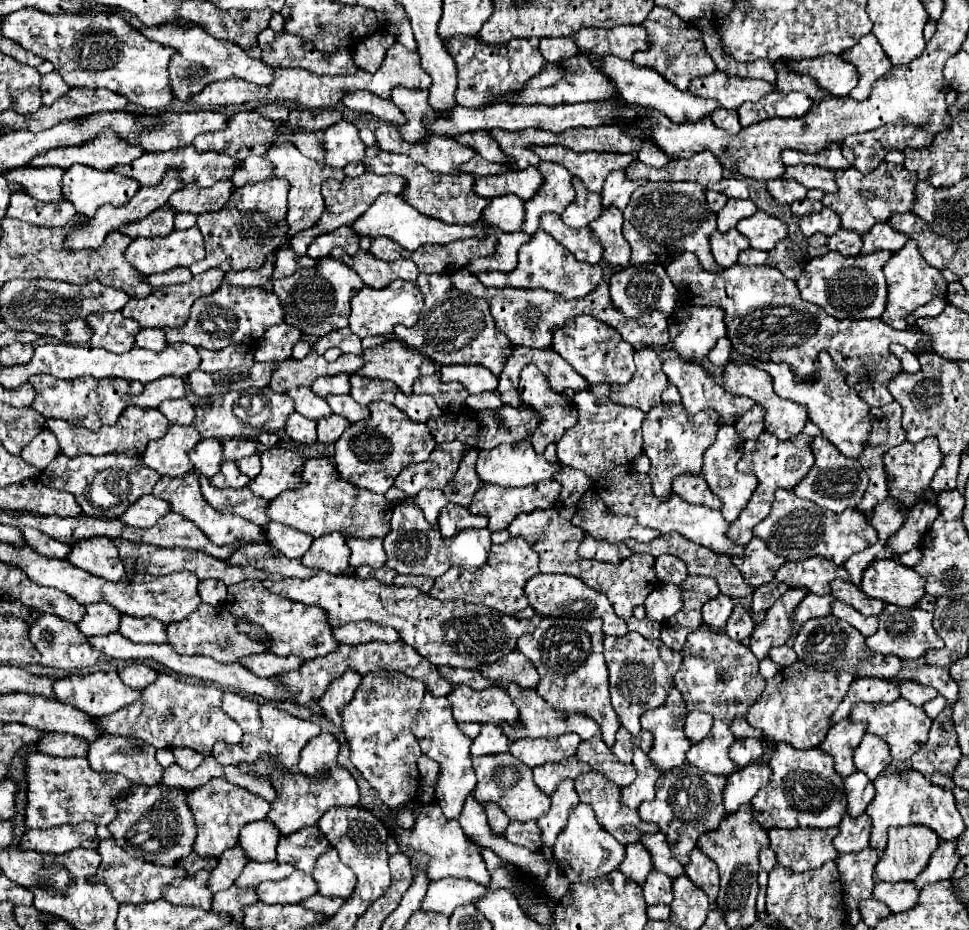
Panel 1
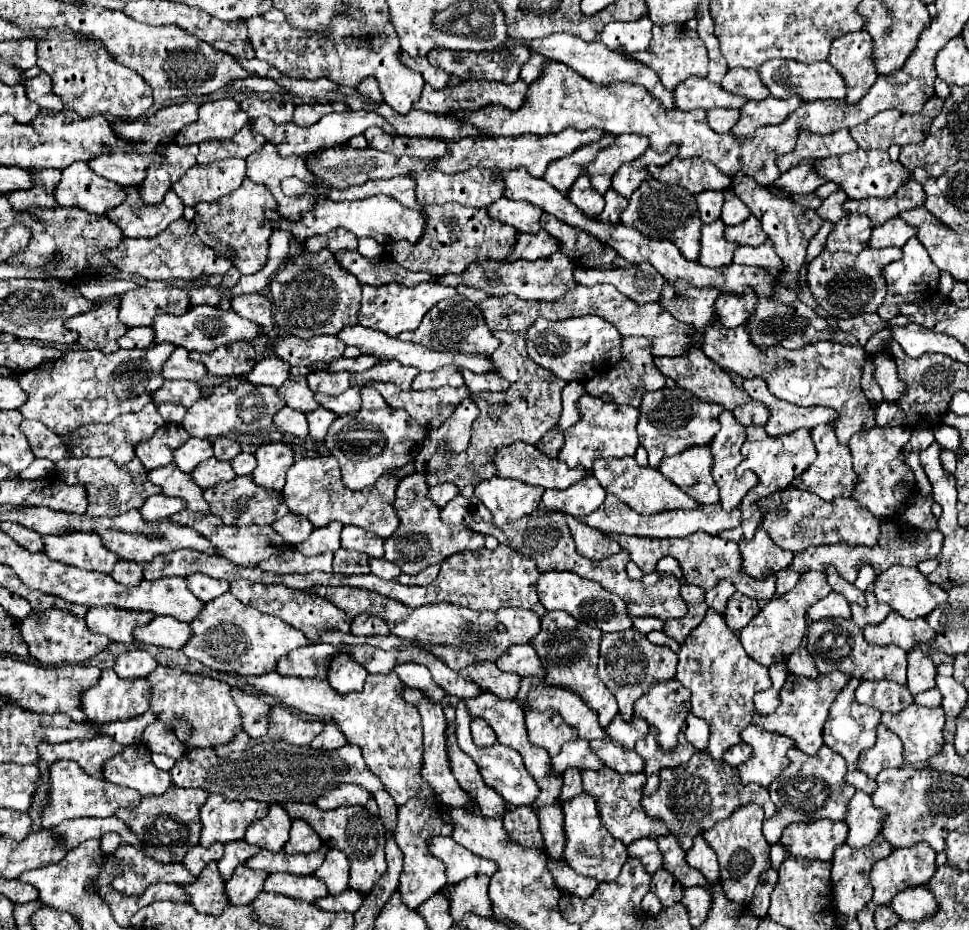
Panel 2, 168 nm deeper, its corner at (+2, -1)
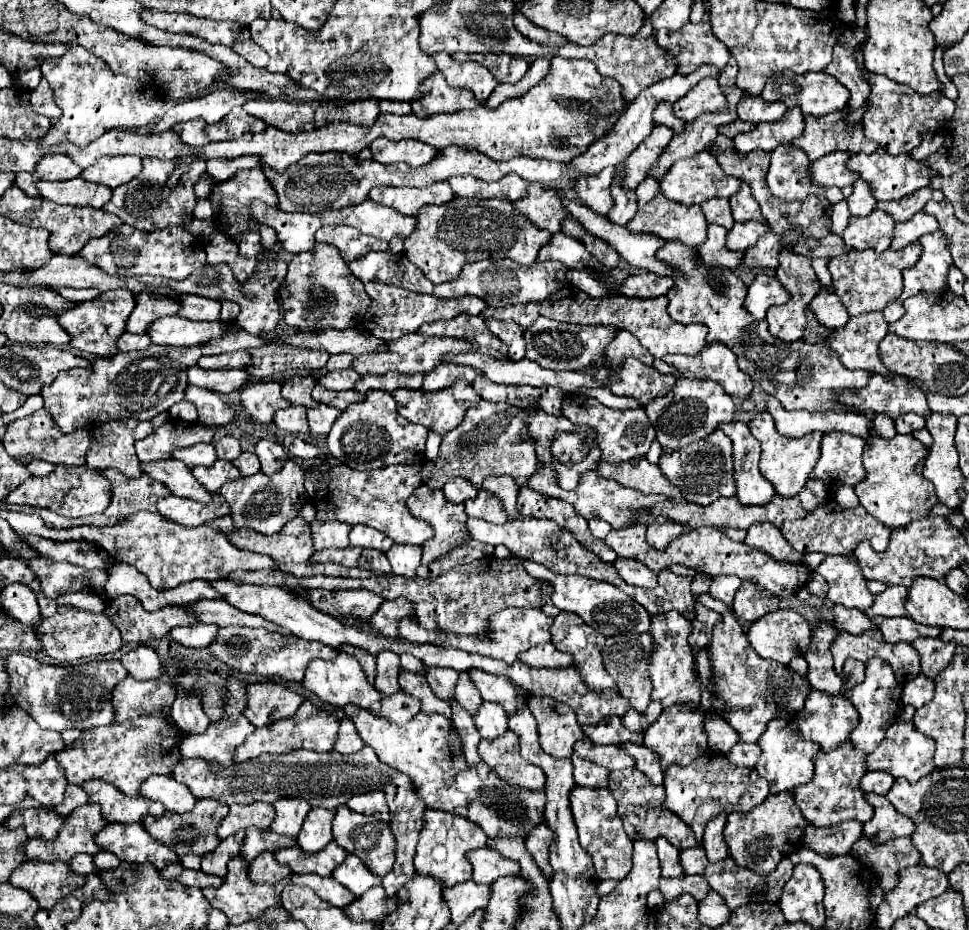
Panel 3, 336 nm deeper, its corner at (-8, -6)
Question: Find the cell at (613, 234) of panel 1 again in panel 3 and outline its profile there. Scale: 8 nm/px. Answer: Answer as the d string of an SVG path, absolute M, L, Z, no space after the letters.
M611 186L611 196L615 200L615 208L607 214L611 222L625 226L637 214L637 198L633 190L619 190L619 186Z

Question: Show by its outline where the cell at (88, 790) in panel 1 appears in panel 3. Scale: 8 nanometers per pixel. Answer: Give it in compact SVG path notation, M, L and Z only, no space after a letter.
M87 780L83 784L89 804L99 804L105 822L139 822L143 816L161 816L165 806L161 802L151 802L143 796L121 794L115 786L101 780Z

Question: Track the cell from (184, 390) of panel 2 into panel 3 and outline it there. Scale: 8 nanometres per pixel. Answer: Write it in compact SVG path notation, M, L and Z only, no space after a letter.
M187 386L185 398L193 406L197 406L199 420L203 424L223 426L223 424L229 424L233 420L231 408L221 402L217 392L211 392L211 390L205 390L205 388L197 388L197 386Z

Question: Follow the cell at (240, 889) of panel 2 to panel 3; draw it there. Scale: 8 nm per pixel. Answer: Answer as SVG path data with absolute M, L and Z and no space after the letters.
M261 854L261 858L255 858L249 864L247 874L257 884L277 884L279 880L287 878L291 874L291 870L289 870L289 866L281 866L273 858L273 854Z

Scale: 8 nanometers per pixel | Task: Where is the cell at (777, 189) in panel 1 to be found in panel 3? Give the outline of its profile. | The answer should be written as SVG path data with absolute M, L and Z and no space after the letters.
M833 152L827 156L821 156L817 162L811 162L809 166L809 182L815 186L837 186L843 188L847 184L853 184L857 180L857 176L853 176L849 170L845 170L845 162L847 162L849 154L841 154L841 152Z

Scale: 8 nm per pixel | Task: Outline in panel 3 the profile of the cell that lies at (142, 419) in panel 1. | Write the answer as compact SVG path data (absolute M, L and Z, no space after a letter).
M157 414L157 418L153 418L153 420L131 420L131 418L127 418L127 420L107 422L107 434L99 436L99 438L93 436L91 450L87 452L87 466L89 468L99 468L99 470L117 468L117 470L121 470L129 478L139 478L141 476L141 462L139 462L139 468L137 468L135 442L147 438L149 434L153 434L167 420L169 420L169 414Z

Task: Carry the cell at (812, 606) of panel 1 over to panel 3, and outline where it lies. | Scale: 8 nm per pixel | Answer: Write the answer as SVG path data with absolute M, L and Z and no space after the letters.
M835 604L831 612L833 612L833 626L837 630L845 630L849 634L861 634L873 626L869 616L857 608L845 608Z

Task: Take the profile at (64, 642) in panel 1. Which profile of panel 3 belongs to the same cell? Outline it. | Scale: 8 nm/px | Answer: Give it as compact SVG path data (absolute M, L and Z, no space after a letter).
M59 606L57 614L53 614L49 620L43 620L43 624L37 626L37 638L43 642L41 652L59 664L71 664L91 656L103 658L121 650L123 646L121 634L115 630L113 622L109 622L103 614L91 614L73 606Z

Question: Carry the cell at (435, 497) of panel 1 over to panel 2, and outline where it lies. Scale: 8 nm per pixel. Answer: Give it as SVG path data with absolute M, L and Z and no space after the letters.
M439 483L439 485L429 487L427 497L429 497L437 507L443 509L443 507L445 507L457 493L459 493L457 485L453 485L453 483Z

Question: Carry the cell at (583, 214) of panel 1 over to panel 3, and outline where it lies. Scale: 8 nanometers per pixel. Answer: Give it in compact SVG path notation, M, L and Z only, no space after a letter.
M605 168L601 170L601 174L581 178L575 186L579 202L589 206L597 214L603 214L603 216L609 214L609 210L613 208L613 198L609 192L611 180L613 180L613 168Z

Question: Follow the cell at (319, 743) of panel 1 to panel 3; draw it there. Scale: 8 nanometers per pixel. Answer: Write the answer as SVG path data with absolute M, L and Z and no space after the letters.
M343 718L339 726L339 738L335 742L335 750L339 754L355 754L361 748L363 748L363 740L359 738L353 722L349 718Z

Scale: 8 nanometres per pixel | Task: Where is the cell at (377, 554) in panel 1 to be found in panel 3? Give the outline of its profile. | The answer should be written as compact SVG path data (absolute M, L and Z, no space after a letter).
M357 524L351 528L351 546L361 546L361 548L375 548L375 550L381 550L381 552L387 552L395 542L381 534L379 530L373 530L369 526L363 526L363 524Z

